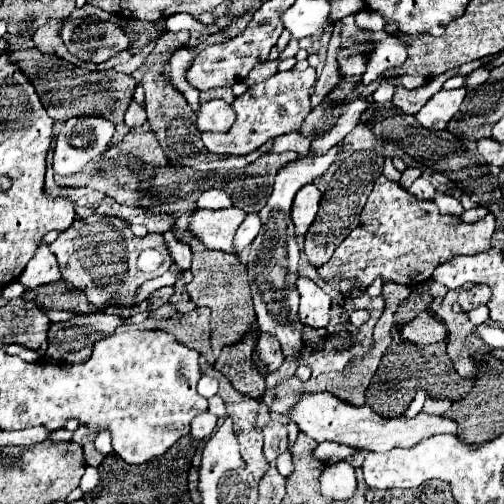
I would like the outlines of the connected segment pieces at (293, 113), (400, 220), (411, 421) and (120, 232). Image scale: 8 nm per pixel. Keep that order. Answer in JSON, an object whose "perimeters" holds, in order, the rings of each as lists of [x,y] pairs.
{"perimeters":[[[[308,68],[304,72],[278,72],[276,76],[250,86],[242,96],[238,96],[232,104],[236,112],[236,122],[228,132],[204,132],[202,140],[210,152],[216,154],[234,154],[244,156],[258,150],[268,140],[294,132],[302,126],[304,118],[310,114],[310,96],[312,86],[316,82],[316,70]]],[[[382,176],[366,198],[360,224],[342,240],[332,260],[324,264],[318,274],[324,282],[330,282],[330,278],[338,282],[344,278],[356,278],[362,288],[352,293],[352,297],[362,295],[374,278],[410,286],[420,284],[432,276],[436,266],[454,256],[472,256],[490,250],[494,224],[494,214],[486,214],[476,222],[462,222],[458,216],[440,214],[432,200],[416,200],[400,184]]],[[[332,394],[302,396],[302,400],[292,410],[292,416],[288,418],[296,422],[298,428],[316,442],[338,442],[344,446],[354,446],[358,450],[374,452],[386,452],[396,446],[410,448],[434,434],[458,434],[458,424],[448,416],[428,416],[420,412],[416,418],[382,418],[370,406],[354,406],[334,398]]],[[[118,216],[78,218],[66,232],[62,232],[52,244],[50,252],[56,256],[62,278],[82,290],[96,306],[134,306],[134,294],[138,288],[172,266],[172,258],[162,236],[138,238],[132,234],[130,224]]]]}

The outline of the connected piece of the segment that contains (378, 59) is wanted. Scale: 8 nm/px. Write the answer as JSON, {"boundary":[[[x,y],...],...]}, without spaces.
{"boundary":[[[376,32],[372,44],[376,48],[366,56],[368,68],[362,78],[364,86],[372,80],[378,80],[386,70],[398,68],[406,62],[406,48],[400,44],[400,40],[396,36],[388,36],[386,32]]]}

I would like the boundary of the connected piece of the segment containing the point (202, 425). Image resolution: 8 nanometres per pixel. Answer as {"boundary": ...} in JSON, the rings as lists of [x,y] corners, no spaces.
{"boundary":[[[212,412],[198,414],[198,416],[194,418],[194,422],[192,422],[192,432],[190,432],[190,436],[192,436],[194,440],[198,440],[198,442],[204,440],[204,438],[208,438],[208,436],[214,432],[216,422],[218,422],[218,416],[212,414]]]}

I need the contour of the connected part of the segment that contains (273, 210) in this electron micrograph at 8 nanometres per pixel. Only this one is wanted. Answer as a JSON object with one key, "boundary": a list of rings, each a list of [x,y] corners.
{"boundary":[[[342,142],[332,146],[326,154],[310,156],[306,160],[298,160],[290,164],[288,168],[282,168],[276,174],[274,190],[266,202],[266,206],[260,210],[262,218],[262,228],[256,240],[252,242],[250,250],[250,262],[248,262],[248,280],[252,286],[252,300],[254,300],[254,310],[256,310],[256,320],[260,332],[266,332],[274,336],[280,342],[280,348],[284,352],[286,360],[300,360],[302,354],[302,328],[304,324],[298,318],[298,290],[296,290],[296,280],[298,280],[298,258],[300,258],[300,248],[296,244],[296,234],[294,234],[294,224],[292,224],[292,200],[296,192],[312,184],[316,178],[320,178],[324,172],[328,172],[330,164],[336,160],[338,152],[342,150]]]}

